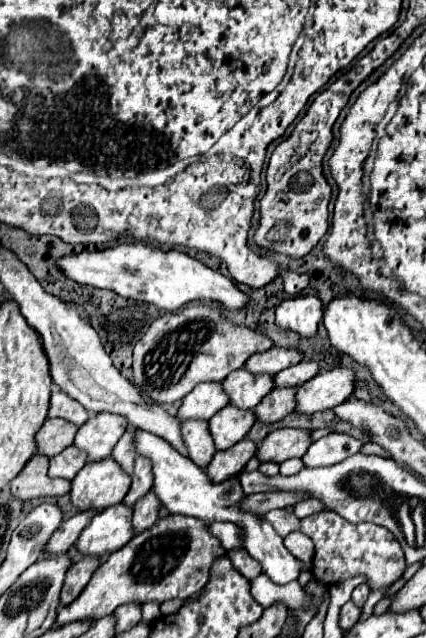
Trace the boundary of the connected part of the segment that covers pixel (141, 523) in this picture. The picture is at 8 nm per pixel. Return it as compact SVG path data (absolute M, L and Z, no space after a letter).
M153 492L147 494L143 500L139 500L139 504L135 504L135 508L133 508L133 530L135 530L135 534L141 534L143 530L151 528L157 522L155 508L159 508L159 498Z

